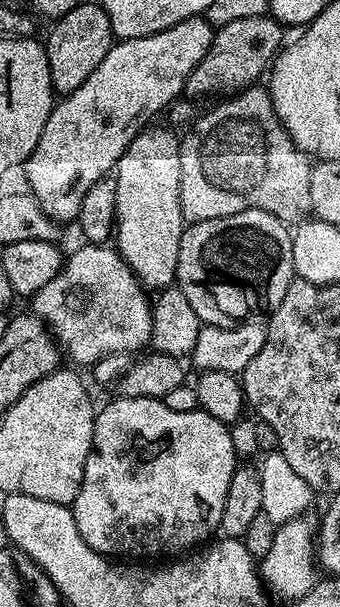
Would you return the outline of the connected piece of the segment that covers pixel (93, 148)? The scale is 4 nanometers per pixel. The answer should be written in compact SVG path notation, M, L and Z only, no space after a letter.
M207 18L187 19L170 29L162 29L162 33L154 33L150 37L134 37L113 42L112 47L102 57L98 69L74 89L74 93L63 96L53 106L50 117L42 129L42 137L38 137L38 145L32 150L32 156L22 165L22 172L28 178L27 190L36 198L38 205L61 225L72 223L82 209L83 197L95 182L115 168L116 162L126 153L134 135L140 134L142 128L156 114L163 112L181 98L188 86L190 73L206 57L206 49L210 49L214 28Z

